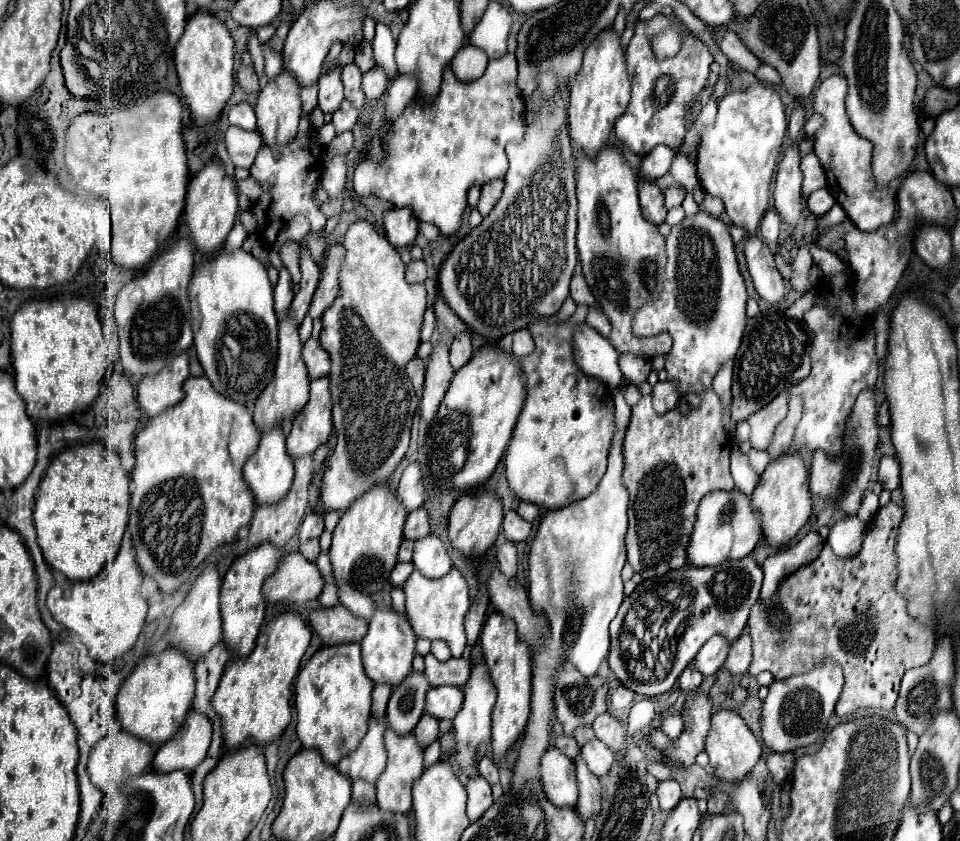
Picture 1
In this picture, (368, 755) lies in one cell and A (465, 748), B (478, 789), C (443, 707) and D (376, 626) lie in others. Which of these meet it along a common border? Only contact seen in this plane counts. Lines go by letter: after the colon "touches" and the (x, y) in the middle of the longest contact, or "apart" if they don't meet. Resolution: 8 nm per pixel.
A: apart
B: apart
C: apart
D: apart

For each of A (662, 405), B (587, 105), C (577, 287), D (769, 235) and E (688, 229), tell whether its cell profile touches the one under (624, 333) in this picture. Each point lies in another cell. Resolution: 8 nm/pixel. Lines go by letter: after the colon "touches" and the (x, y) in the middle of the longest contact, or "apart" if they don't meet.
A: apart
B: touches (597, 152)
C: touches (590, 289)
D: apart
E: touches (659, 292)

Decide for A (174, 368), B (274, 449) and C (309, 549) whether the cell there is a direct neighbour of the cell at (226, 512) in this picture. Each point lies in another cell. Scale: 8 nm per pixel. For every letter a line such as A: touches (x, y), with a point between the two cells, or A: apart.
A: touches (175, 404)
B: touches (242, 469)
C: apart

